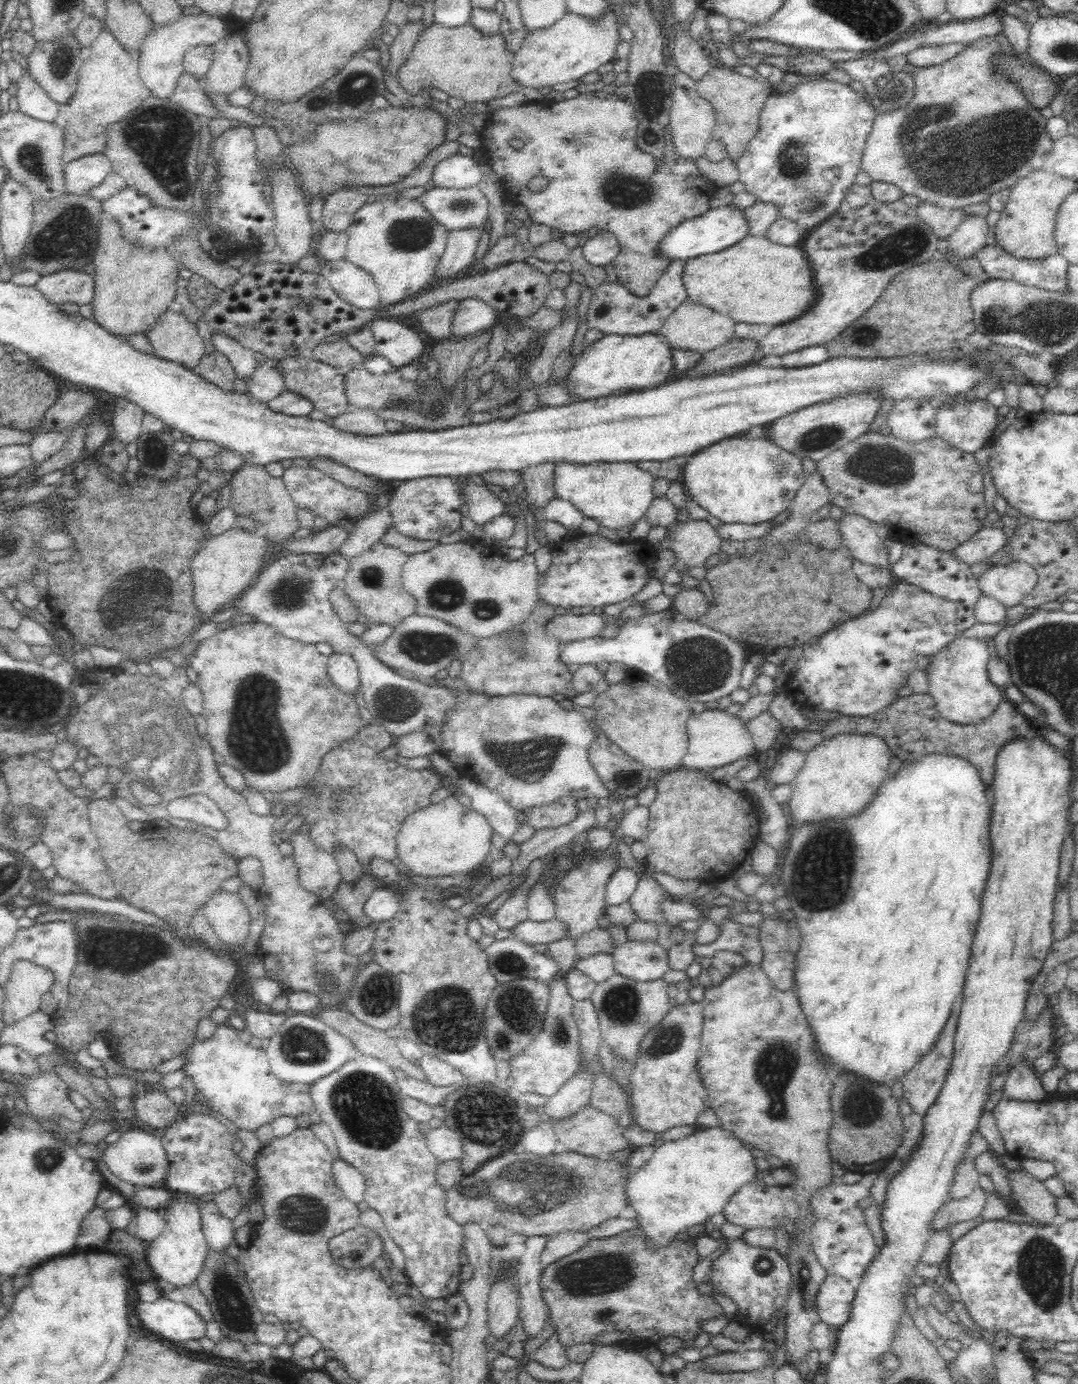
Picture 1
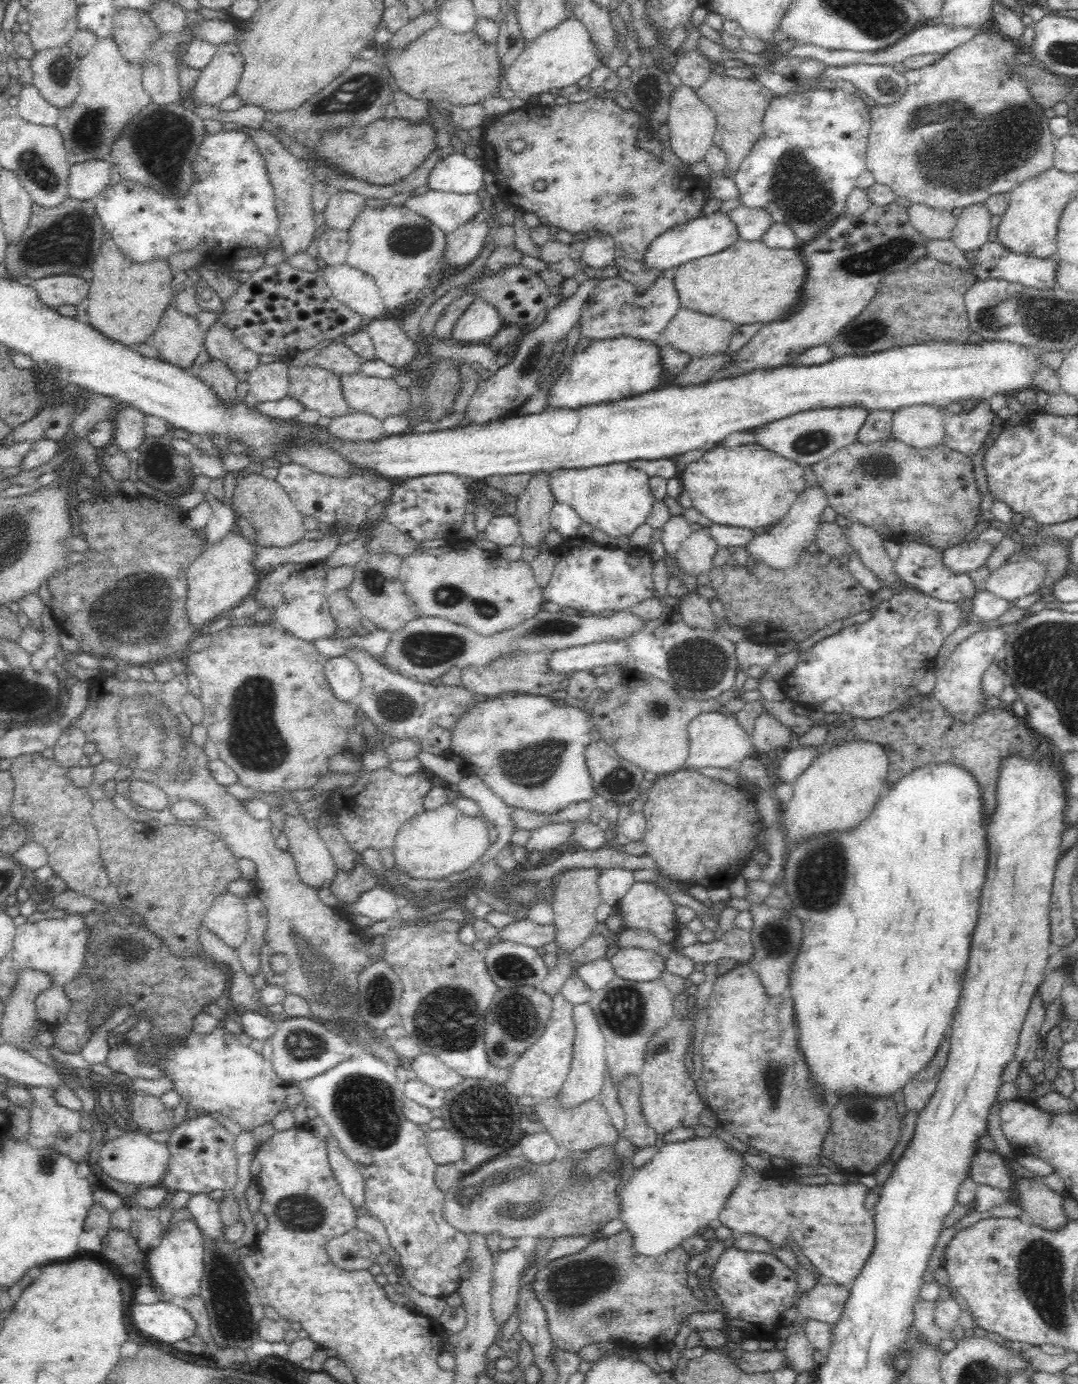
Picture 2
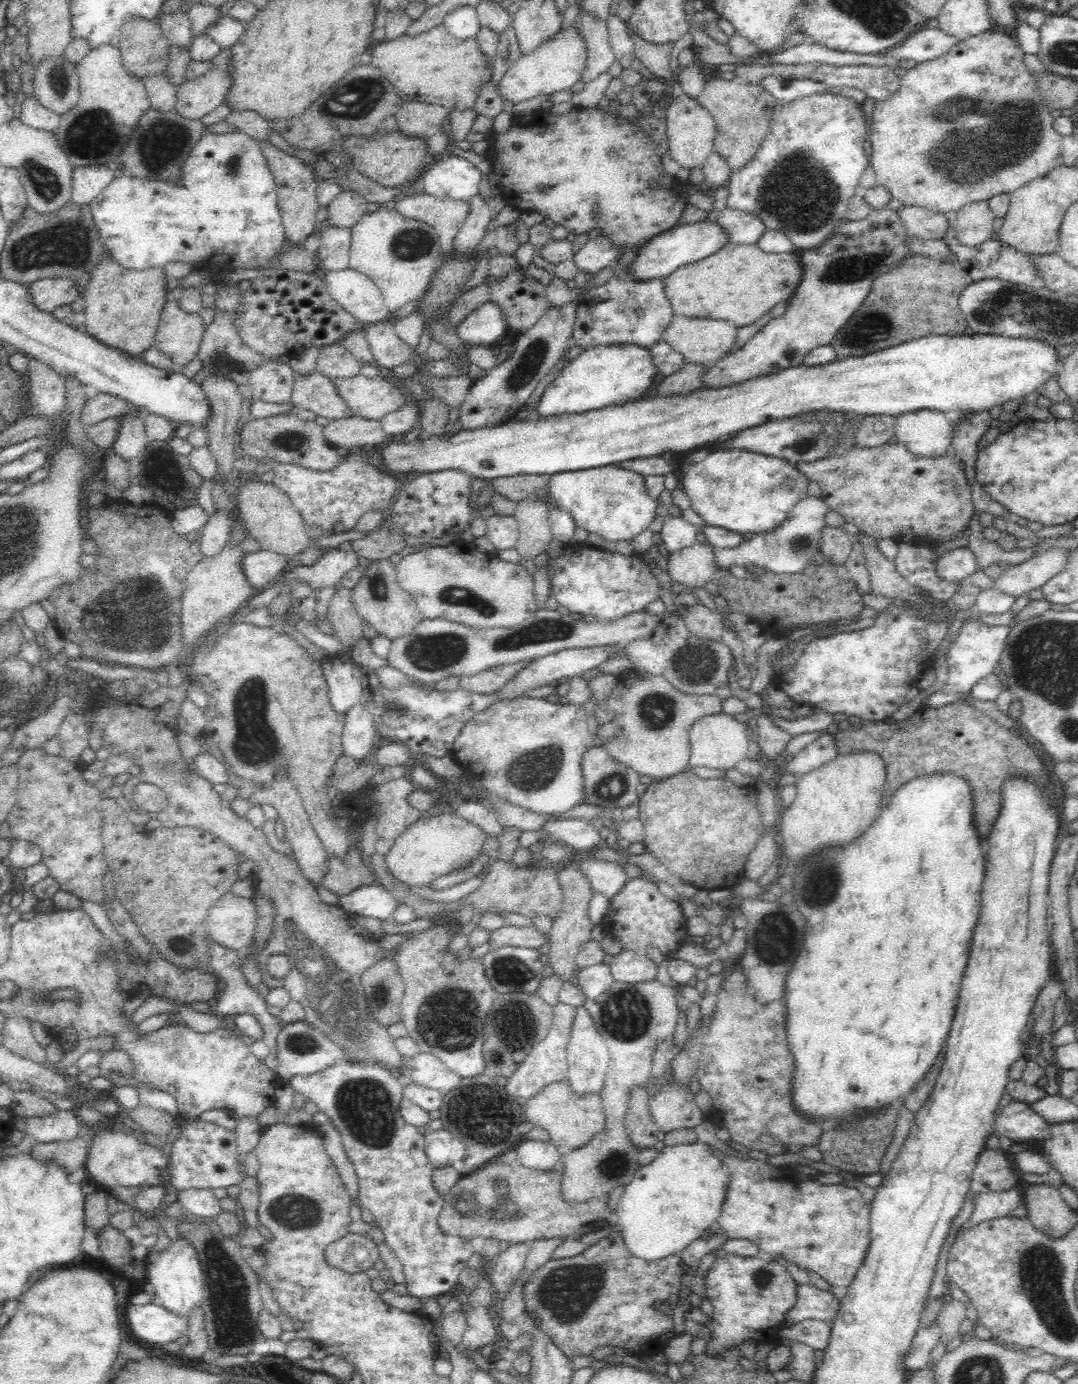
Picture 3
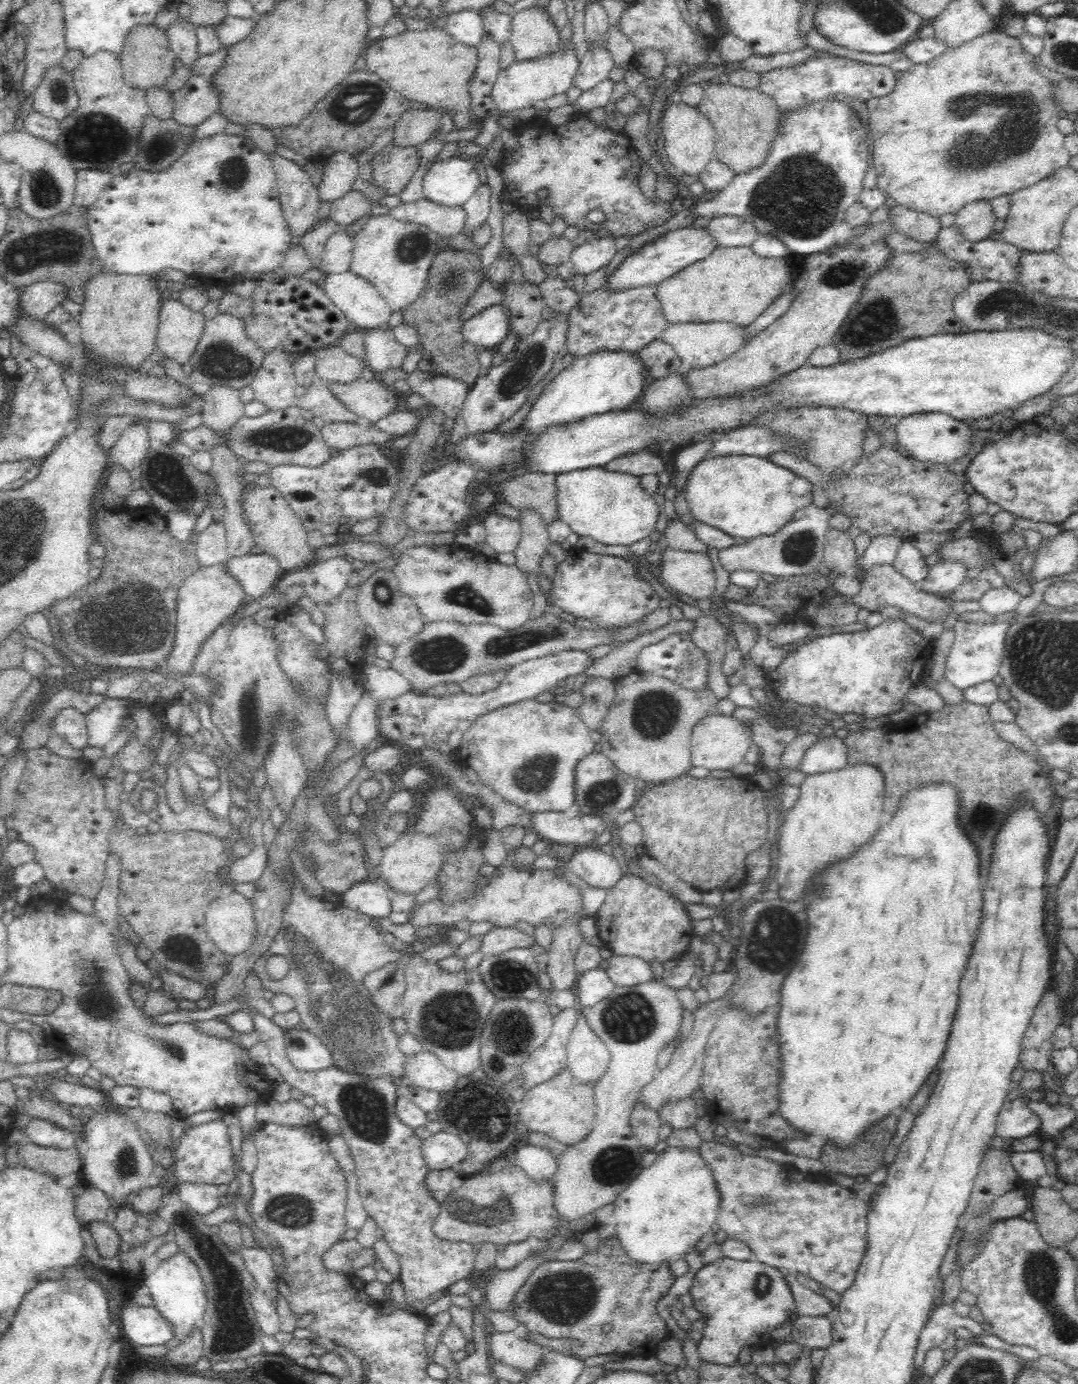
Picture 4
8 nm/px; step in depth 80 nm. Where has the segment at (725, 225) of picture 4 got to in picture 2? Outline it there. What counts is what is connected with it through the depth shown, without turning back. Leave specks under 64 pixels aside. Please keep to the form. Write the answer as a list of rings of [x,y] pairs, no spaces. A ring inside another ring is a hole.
[[[734,208],[724,214],[738,229],[738,239],[760,241],[766,231],[773,225],[769,212],[762,208]]]

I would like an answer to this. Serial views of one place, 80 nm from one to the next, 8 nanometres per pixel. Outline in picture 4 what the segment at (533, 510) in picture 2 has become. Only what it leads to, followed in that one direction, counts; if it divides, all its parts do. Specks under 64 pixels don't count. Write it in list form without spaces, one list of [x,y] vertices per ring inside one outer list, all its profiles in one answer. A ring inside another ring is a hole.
[[[522,511],[519,516],[521,524],[521,539],[513,550],[516,568],[520,569],[526,580],[533,574],[542,574],[540,562],[544,553],[550,546],[546,523],[542,523],[542,517],[536,511]]]

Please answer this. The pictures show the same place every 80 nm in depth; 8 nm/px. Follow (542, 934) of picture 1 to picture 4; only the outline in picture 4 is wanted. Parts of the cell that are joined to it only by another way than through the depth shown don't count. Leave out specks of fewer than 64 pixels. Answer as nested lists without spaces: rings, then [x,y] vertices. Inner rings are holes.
[[[494,927],[482,936],[480,948],[482,956],[498,956],[513,948],[528,948],[535,943],[534,938],[522,933],[519,928]]]

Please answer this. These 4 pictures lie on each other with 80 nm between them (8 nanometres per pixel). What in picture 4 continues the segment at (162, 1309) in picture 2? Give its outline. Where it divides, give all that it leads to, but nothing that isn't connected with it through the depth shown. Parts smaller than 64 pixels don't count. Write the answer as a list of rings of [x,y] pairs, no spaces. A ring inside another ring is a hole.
[[[132,1303],[120,1312],[122,1323],[119,1336],[125,1337],[132,1346],[164,1344],[173,1336],[172,1326],[153,1307]]]

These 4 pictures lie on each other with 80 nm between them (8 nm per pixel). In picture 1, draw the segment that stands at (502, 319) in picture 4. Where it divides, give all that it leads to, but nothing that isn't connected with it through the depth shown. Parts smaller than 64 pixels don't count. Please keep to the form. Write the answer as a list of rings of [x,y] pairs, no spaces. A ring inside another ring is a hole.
[[[466,298],[459,302],[451,324],[451,338],[468,338],[490,331],[499,324],[500,316],[495,308],[478,298]]]

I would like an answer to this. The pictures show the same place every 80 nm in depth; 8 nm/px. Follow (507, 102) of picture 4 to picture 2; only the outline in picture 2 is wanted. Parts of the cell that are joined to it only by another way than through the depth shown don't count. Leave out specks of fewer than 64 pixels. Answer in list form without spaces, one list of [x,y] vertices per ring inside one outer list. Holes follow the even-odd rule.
[[[573,17],[564,19],[556,28],[543,32],[536,40],[529,42],[522,54],[510,65],[504,78],[506,88],[514,92],[514,96],[529,98],[549,92],[552,88],[560,90],[576,84],[583,76],[600,66],[596,45],[590,39],[586,27]]]

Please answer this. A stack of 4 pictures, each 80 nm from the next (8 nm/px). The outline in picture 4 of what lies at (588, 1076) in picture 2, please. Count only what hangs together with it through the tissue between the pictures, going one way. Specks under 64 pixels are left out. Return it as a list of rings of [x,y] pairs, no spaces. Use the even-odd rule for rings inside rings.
[[[578,1012],[567,1044],[567,1068],[580,1082],[594,1085],[606,1072],[608,1058],[608,1048],[588,1027],[582,1012]]]

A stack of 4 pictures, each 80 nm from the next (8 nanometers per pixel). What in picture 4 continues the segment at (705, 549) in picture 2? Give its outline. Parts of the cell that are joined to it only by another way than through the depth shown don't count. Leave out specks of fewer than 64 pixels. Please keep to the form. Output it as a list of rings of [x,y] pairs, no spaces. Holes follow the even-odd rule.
[[[668,546],[662,550],[660,561],[661,568],[657,571],[660,581],[665,582],[678,594],[686,594],[696,600],[710,599],[714,594],[716,586],[714,567],[706,553],[684,552]]]

